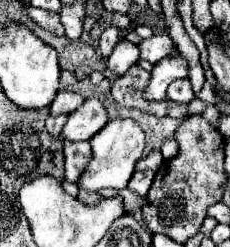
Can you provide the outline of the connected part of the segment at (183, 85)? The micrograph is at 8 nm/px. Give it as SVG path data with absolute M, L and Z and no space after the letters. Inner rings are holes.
M182 78L182 80L176 80L168 86L168 98L182 104L182 102L190 102L194 100L194 92L192 92L192 86L190 86L190 80L188 78Z

